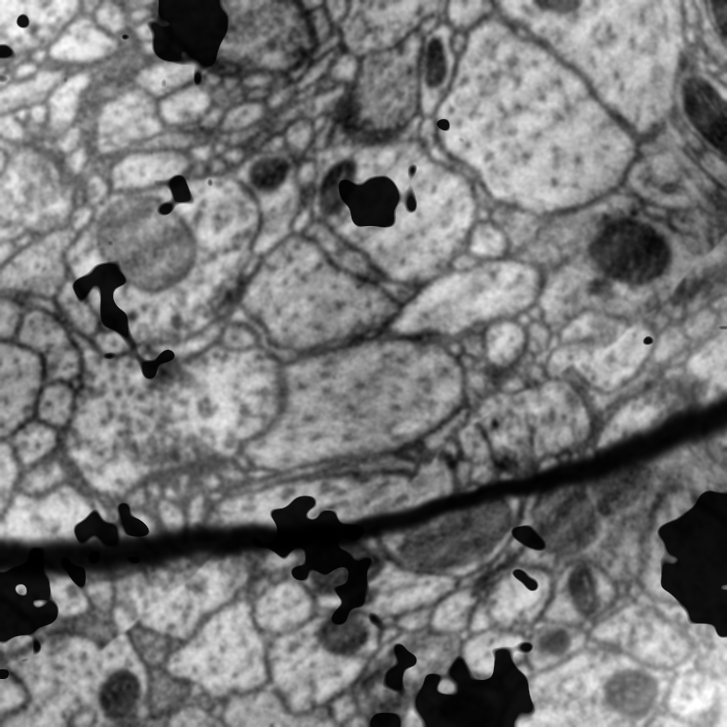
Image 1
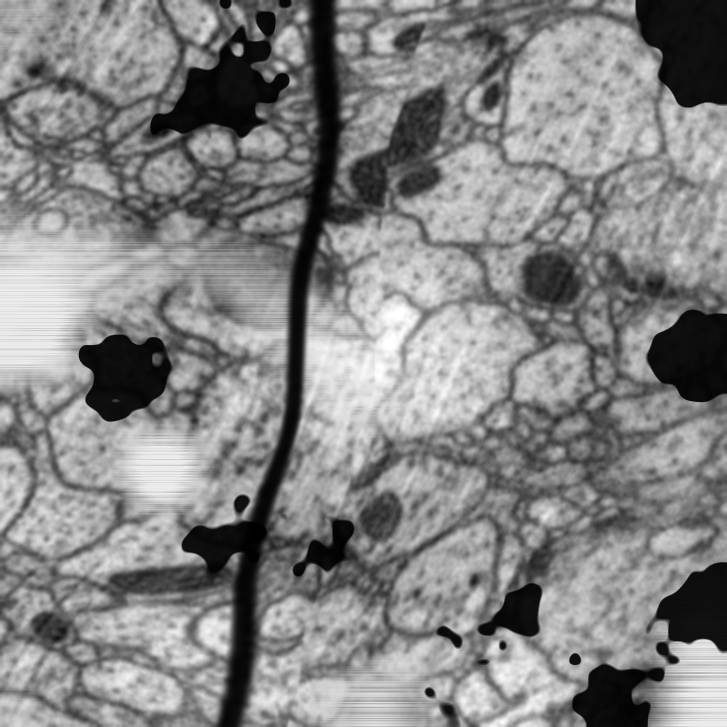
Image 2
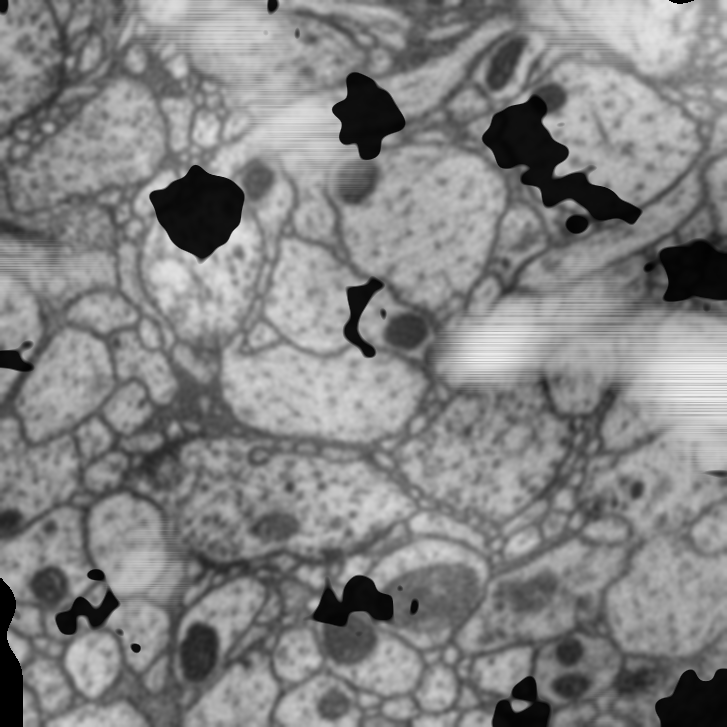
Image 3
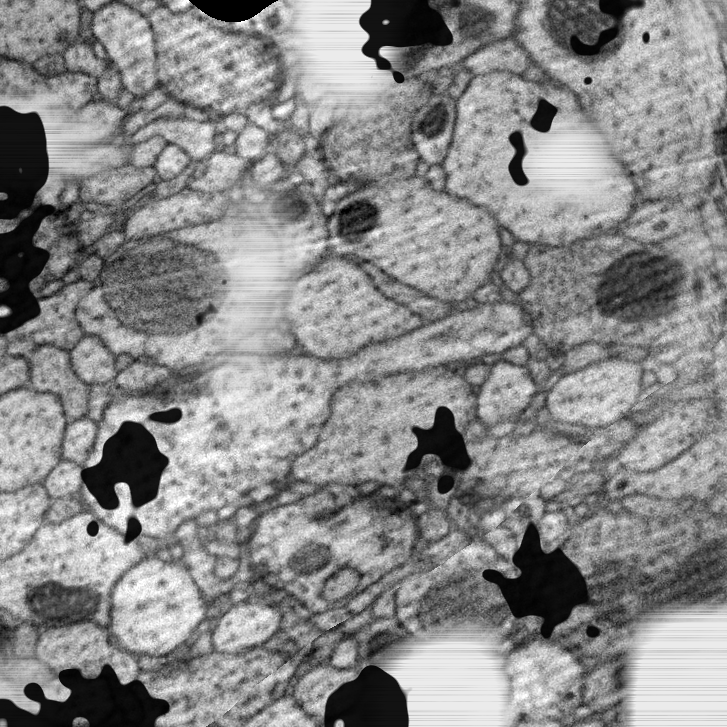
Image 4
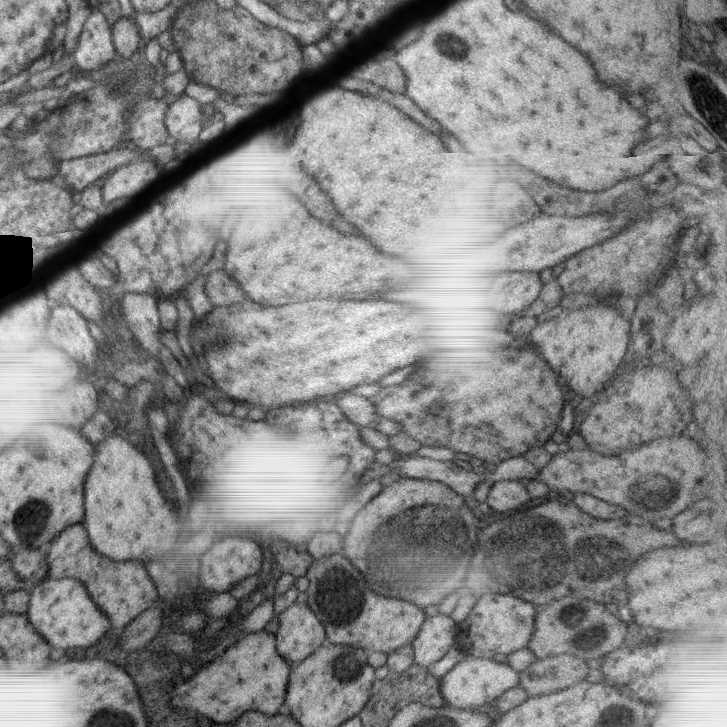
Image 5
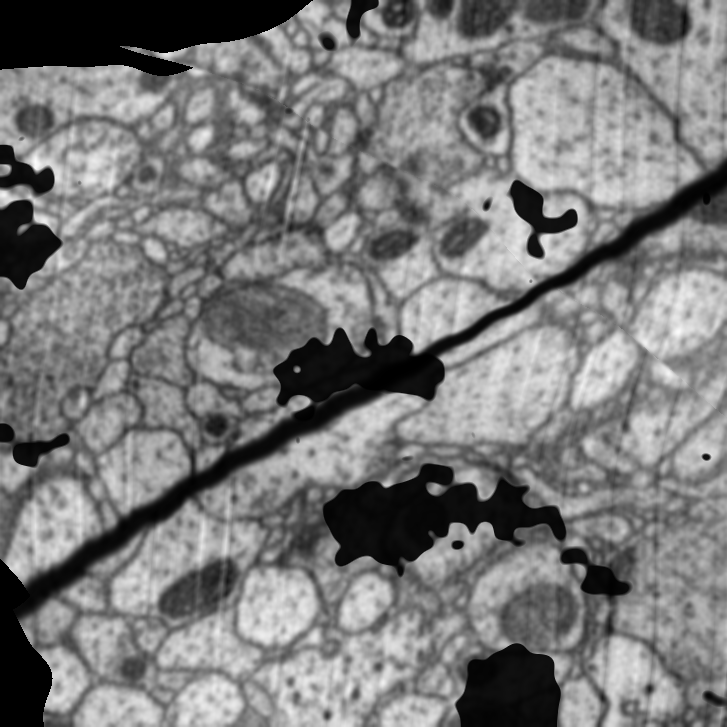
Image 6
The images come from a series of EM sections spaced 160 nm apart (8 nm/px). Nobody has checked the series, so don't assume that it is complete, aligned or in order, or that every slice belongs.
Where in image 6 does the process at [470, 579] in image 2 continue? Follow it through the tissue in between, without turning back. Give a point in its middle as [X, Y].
[536, 600]

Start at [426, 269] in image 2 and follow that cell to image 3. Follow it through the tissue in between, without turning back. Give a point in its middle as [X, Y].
[315, 302]

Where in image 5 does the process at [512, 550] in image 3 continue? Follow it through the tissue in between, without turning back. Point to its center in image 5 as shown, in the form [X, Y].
[505, 496]

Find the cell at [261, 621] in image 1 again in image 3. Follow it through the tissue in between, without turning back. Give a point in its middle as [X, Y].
[297, 655]

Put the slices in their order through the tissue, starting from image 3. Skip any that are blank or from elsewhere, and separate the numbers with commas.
3, 5, 1, 4, 6, 2

